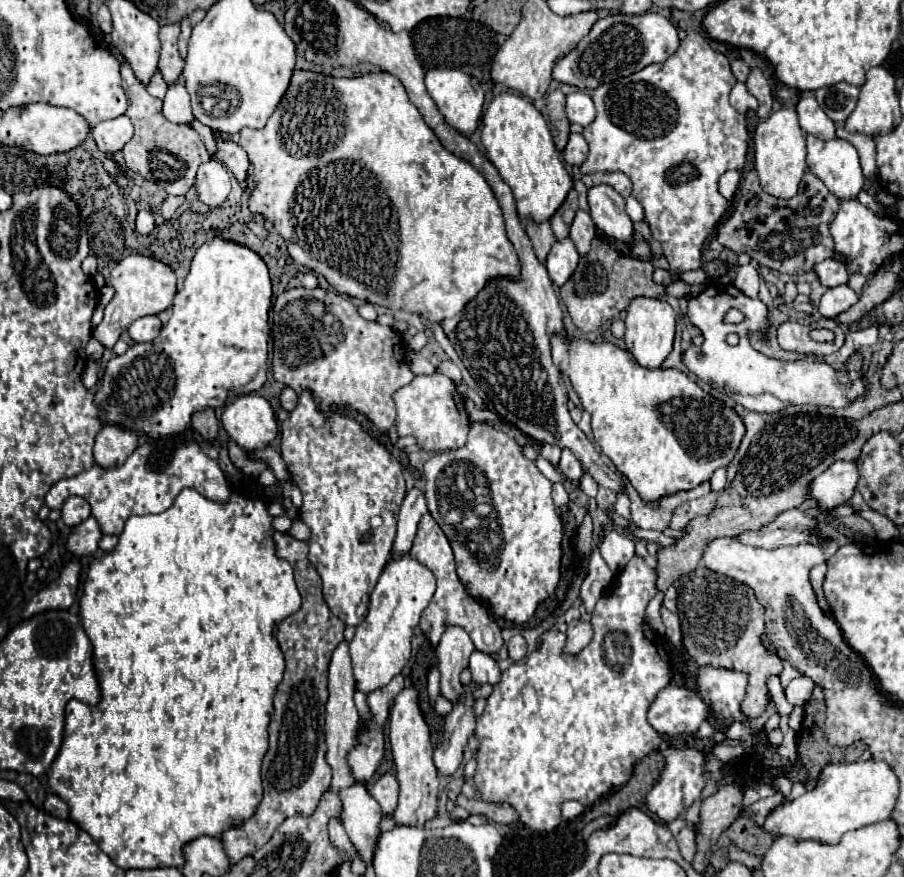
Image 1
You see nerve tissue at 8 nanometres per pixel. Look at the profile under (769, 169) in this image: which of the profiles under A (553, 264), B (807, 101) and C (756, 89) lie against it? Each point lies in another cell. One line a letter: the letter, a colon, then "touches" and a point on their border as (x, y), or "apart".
A: apart
B: touches (797, 119)
C: touches (767, 116)

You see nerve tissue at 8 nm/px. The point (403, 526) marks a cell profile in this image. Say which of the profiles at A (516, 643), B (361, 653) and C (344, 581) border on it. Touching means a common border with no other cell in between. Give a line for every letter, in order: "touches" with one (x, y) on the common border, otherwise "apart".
A: apart
B: touches (400, 554)
C: touches (396, 522)

